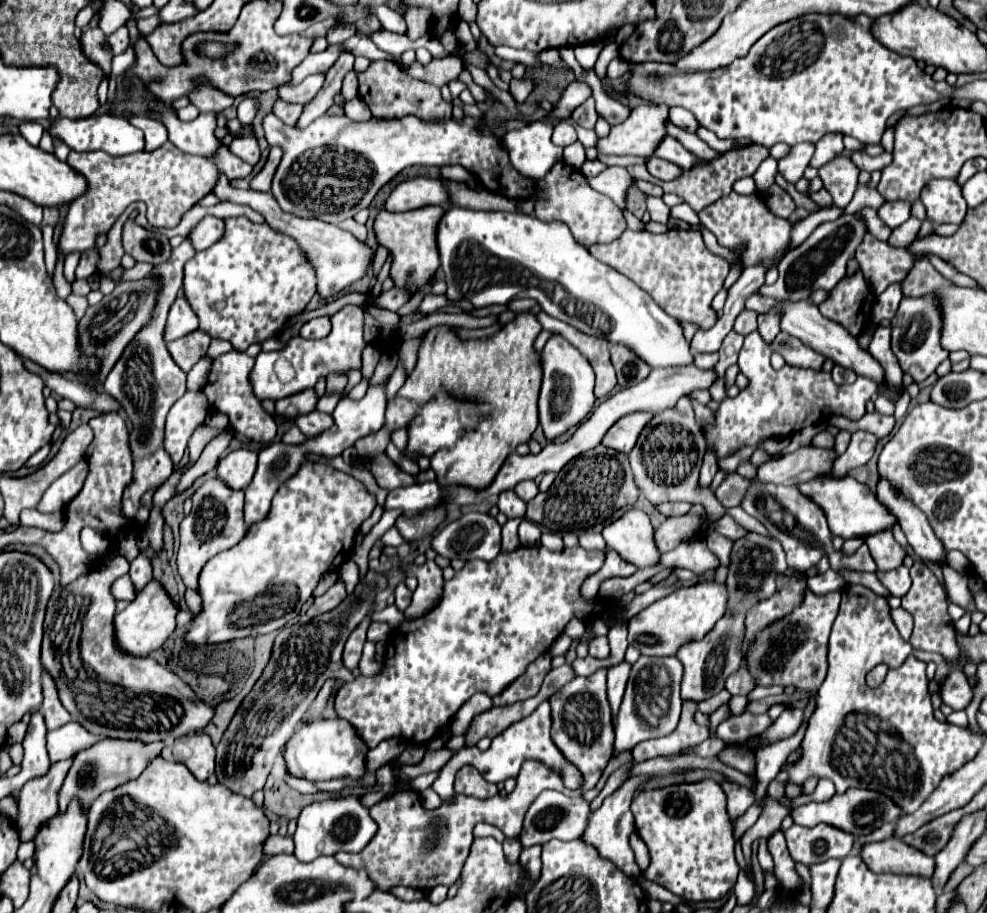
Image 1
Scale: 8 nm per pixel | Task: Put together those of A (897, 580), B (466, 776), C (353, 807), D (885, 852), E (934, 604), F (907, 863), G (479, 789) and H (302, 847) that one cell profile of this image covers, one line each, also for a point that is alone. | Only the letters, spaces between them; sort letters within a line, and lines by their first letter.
A
B G
C H
D F
E

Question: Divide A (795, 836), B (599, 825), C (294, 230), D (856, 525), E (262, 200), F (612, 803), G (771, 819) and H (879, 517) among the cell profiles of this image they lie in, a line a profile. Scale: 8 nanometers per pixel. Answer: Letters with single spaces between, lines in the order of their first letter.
A
B F
C E
D H
G

